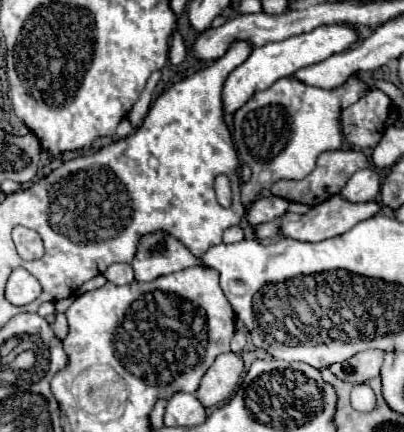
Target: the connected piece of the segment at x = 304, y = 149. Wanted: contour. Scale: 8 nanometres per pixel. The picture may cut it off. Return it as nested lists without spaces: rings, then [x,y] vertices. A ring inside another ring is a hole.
[[[283,77],[269,89],[255,93],[247,105],[233,115],[237,153],[241,161],[251,167],[251,181],[241,185],[241,205],[249,207],[259,197],[261,189],[271,187],[279,179],[307,177],[323,151],[339,149],[341,109],[355,103],[365,89],[367,85],[357,77],[351,77],[339,89],[311,87],[295,77]]]

